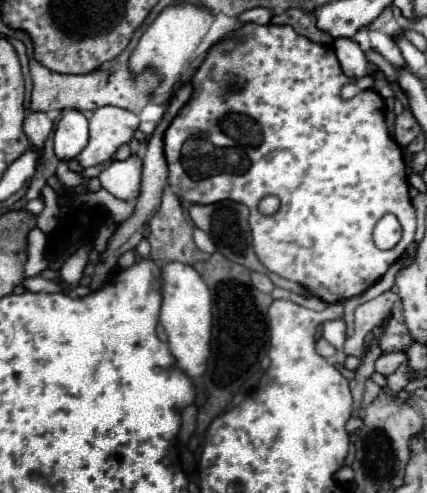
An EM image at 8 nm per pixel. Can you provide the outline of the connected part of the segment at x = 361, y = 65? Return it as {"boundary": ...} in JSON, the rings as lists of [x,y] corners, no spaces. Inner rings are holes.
{"boundary":[[[336,38],[334,50],[346,76],[362,78],[368,74],[368,60],[362,48],[358,46],[358,42],[354,42],[352,38]]]}

